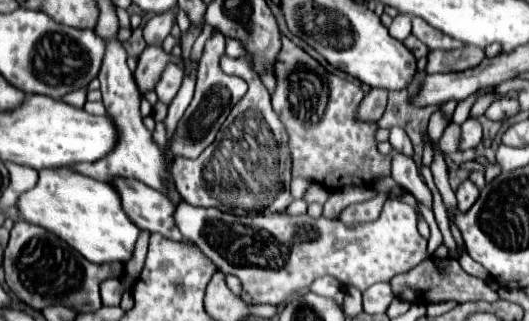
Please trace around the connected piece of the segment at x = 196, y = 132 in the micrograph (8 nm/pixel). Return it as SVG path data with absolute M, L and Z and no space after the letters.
M214 31L212 37L204 45L204 55L202 55L200 65L198 65L194 99L188 105L184 117L180 119L178 131L174 133L174 139L172 139L172 145L170 145L174 157L180 157L182 155L182 157L188 157L188 159L196 159L206 149L206 145L210 145L214 141L214 137L216 137L220 125L226 121L226 115L230 113L230 109L248 91L248 87L246 87L246 83L242 79L232 77L232 75L226 75L220 69L220 59L224 55L224 49L226 49L226 37L222 37L220 31Z

